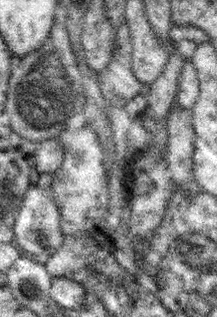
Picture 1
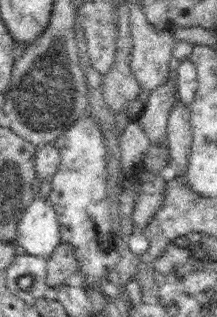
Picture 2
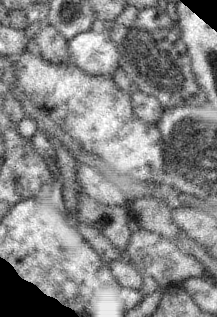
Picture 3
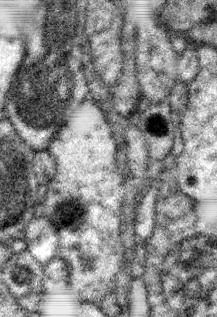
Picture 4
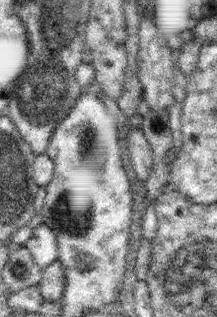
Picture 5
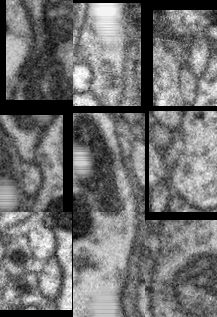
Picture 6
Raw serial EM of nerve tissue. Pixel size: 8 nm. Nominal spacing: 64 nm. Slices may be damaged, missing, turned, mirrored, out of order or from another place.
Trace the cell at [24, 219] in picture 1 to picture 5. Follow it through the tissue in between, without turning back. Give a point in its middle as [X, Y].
[43, 247]

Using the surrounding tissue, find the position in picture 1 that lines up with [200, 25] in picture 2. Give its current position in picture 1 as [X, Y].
[203, 26]

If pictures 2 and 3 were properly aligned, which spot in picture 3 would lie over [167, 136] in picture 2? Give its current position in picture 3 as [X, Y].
[90, 220]

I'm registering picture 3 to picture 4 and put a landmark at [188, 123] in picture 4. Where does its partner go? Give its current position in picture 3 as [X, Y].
[88, 245]

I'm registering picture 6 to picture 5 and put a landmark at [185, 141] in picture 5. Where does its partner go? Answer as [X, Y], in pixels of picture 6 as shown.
[189, 146]

